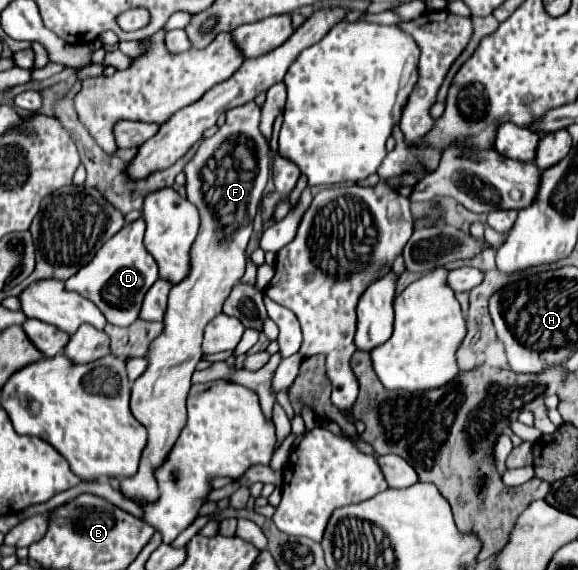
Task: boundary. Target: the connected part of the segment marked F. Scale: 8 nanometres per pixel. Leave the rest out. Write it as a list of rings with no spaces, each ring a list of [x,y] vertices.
[[[252,101],[240,107],[234,107],[226,113],[226,123],[218,129],[218,133],[210,139],[204,139],[192,157],[192,161],[184,167],[186,173],[186,197],[190,203],[194,203],[200,211],[200,231],[198,237],[190,249],[190,271],[188,275],[172,287],[168,297],[168,307],[164,313],[164,329],[162,333],[150,343],[150,349],[146,353],[148,367],[146,371],[134,381],[132,385],[132,399],[130,409],[132,415],[146,427],[148,431],[148,445],[142,453],[138,473],[122,479],[120,489],[128,499],[134,501],[154,501],[158,497],[158,487],[154,479],[154,469],[166,459],[168,451],[172,449],[172,443],[176,443],[180,431],[186,423],[186,395],[190,391],[190,379],[196,371],[196,365],[202,359],[202,333],[204,327],[222,313],[222,305],[226,297],[230,295],[230,287],[238,283],[244,275],[246,267],[246,245],[252,235],[252,223],[254,215],[258,211],[258,203],[262,199],[264,187],[270,177],[270,147],[264,139],[264,135],[258,129],[260,125],[260,107]]]

